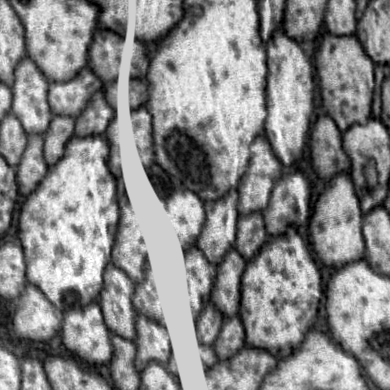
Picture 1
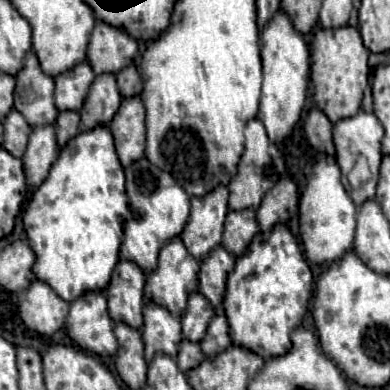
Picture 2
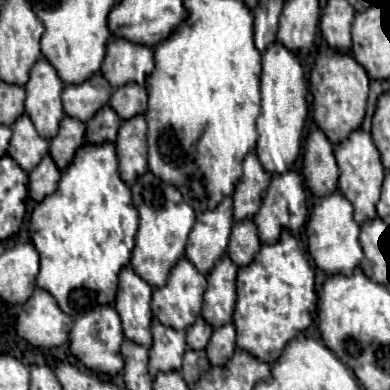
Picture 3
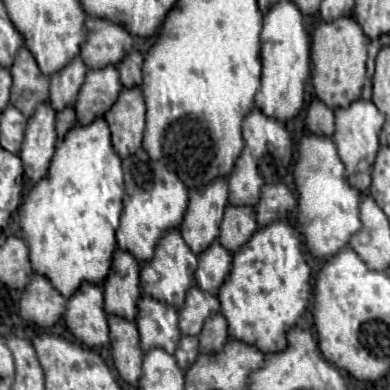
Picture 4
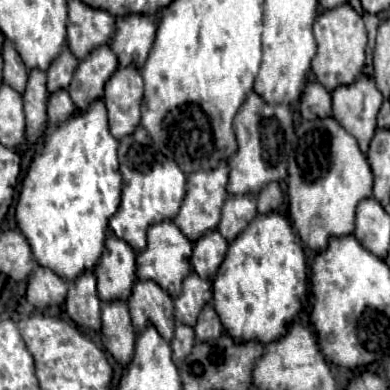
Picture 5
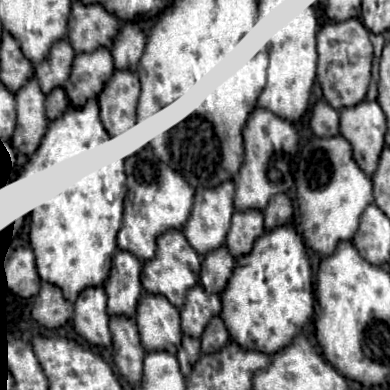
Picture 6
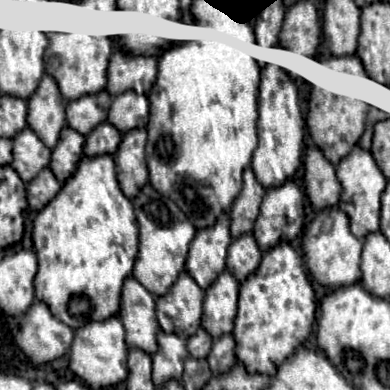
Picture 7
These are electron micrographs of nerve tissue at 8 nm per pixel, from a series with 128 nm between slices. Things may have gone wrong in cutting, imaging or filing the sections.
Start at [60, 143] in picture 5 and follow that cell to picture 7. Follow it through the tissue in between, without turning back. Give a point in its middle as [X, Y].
[86, 240]

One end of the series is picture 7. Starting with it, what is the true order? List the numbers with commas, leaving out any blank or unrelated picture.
7, 3, 1, 2, 4, 6, 5

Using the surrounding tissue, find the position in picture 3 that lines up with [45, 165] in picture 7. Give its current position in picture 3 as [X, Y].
[47, 158]

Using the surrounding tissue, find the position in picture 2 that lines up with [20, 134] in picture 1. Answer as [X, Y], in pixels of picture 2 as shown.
[29, 133]

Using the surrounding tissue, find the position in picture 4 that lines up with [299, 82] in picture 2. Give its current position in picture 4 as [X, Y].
[299, 82]

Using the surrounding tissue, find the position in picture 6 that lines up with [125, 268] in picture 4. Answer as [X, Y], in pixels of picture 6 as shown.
[129, 274]

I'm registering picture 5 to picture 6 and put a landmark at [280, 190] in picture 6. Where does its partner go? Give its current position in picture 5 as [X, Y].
[274, 181]

